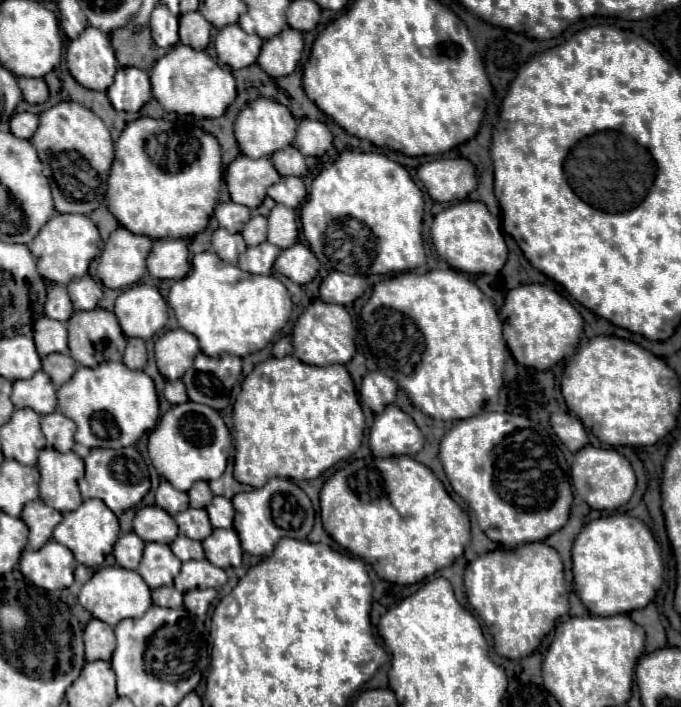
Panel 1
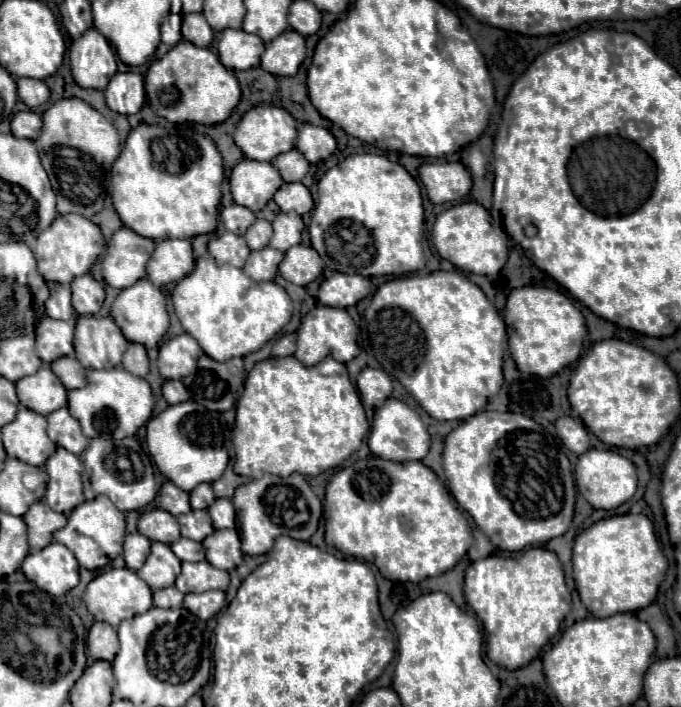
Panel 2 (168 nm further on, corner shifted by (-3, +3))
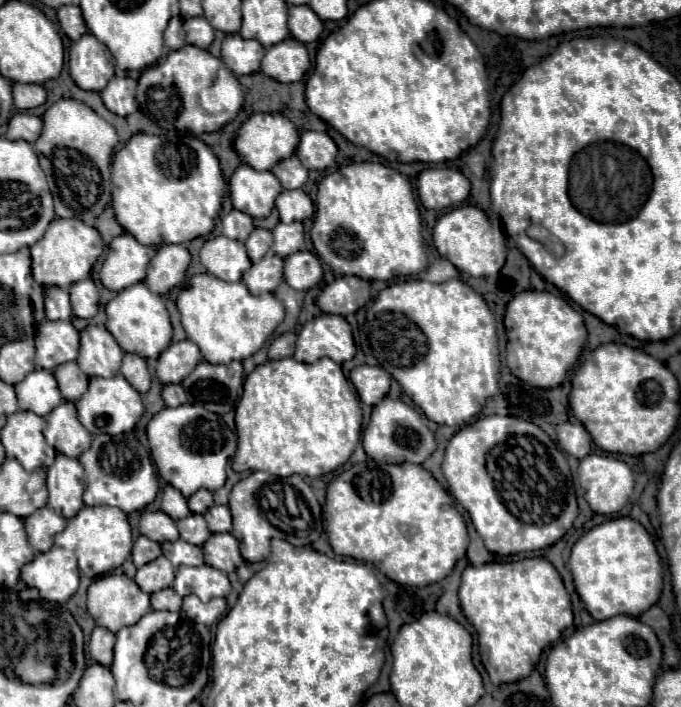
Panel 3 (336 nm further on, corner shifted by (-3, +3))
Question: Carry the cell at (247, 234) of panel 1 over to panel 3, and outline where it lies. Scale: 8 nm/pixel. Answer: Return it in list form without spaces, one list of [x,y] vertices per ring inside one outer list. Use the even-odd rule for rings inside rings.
[[[255,229],[249,239],[245,241],[247,247],[247,255],[253,263],[257,263],[257,259],[261,259],[273,245],[273,235],[267,229]]]

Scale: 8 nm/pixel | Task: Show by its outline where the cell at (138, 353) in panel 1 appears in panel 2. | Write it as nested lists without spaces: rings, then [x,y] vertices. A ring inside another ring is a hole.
[[[129,343],[129,349],[123,355],[123,367],[137,377],[145,377],[149,373],[149,357],[145,347],[139,343]]]

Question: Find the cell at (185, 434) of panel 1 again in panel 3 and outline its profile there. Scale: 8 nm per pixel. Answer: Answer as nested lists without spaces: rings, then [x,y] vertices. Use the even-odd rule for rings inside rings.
[[[185,403],[175,409],[165,407],[147,423],[147,439],[159,477],[169,485],[177,487],[185,497],[193,495],[201,487],[217,491],[225,485],[225,469],[229,455],[223,451],[225,435],[219,415],[205,411],[205,407],[201,405],[191,403]]]

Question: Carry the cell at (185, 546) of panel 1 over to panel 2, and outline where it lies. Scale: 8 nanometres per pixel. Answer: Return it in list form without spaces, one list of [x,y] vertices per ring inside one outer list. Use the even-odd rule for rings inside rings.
[[[181,537],[177,543],[171,545],[173,553],[181,559],[181,561],[203,561],[205,559],[205,549],[201,543],[193,541],[193,539],[185,539]]]

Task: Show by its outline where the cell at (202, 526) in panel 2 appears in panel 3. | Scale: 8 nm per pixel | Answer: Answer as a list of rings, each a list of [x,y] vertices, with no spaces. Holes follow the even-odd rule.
[[[189,515],[185,519],[179,519],[177,529],[179,529],[183,541],[193,543],[197,547],[201,547],[205,543],[205,539],[209,539],[209,535],[211,535],[203,515]]]

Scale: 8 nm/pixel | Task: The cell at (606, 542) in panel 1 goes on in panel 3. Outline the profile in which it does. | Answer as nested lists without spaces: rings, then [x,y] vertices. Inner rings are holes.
[[[631,517],[609,519],[587,531],[571,549],[569,571],[589,615],[597,621],[613,615],[639,617],[661,595],[661,561],[651,535]]]

